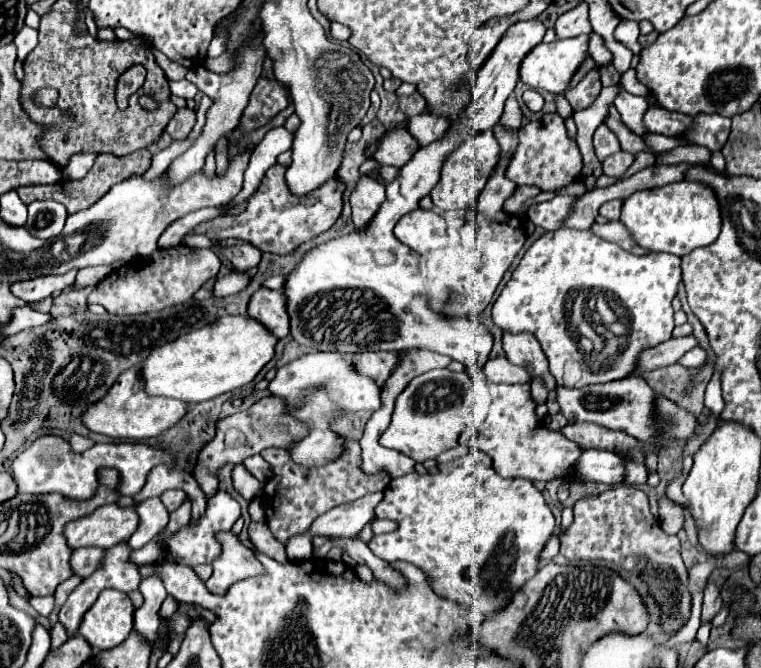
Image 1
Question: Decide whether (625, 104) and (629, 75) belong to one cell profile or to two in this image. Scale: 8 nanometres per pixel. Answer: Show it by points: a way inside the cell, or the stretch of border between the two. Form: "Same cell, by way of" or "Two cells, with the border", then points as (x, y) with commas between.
Two cells, with the border (620, 87), (624, 88), (624, 90), (626, 90), (626, 92), (629, 92), (630, 94), (643, 96), (644, 98), (649, 99)

